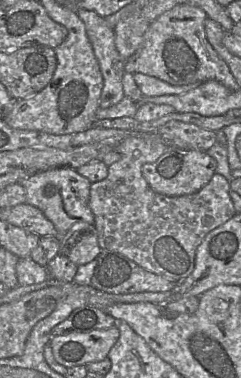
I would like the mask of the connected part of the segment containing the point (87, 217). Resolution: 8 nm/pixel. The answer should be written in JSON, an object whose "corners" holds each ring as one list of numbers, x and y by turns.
{"corners":[[56,168,37,172,30,174,22,183,26,190,26,203,38,208,53,223,56,237,65,235,76,223,94,225,94,215,88,204,91,182,76,169]]}

